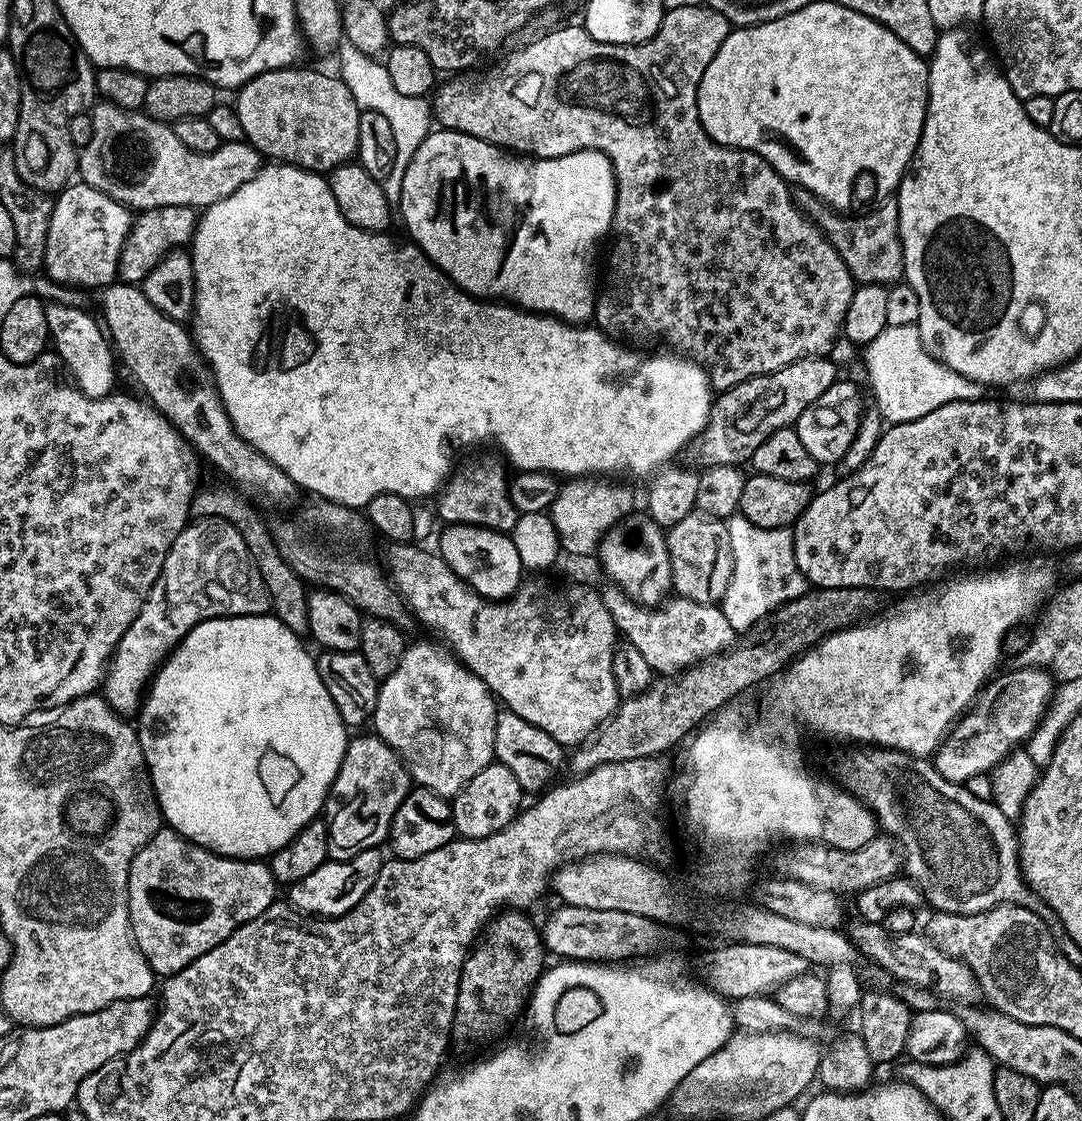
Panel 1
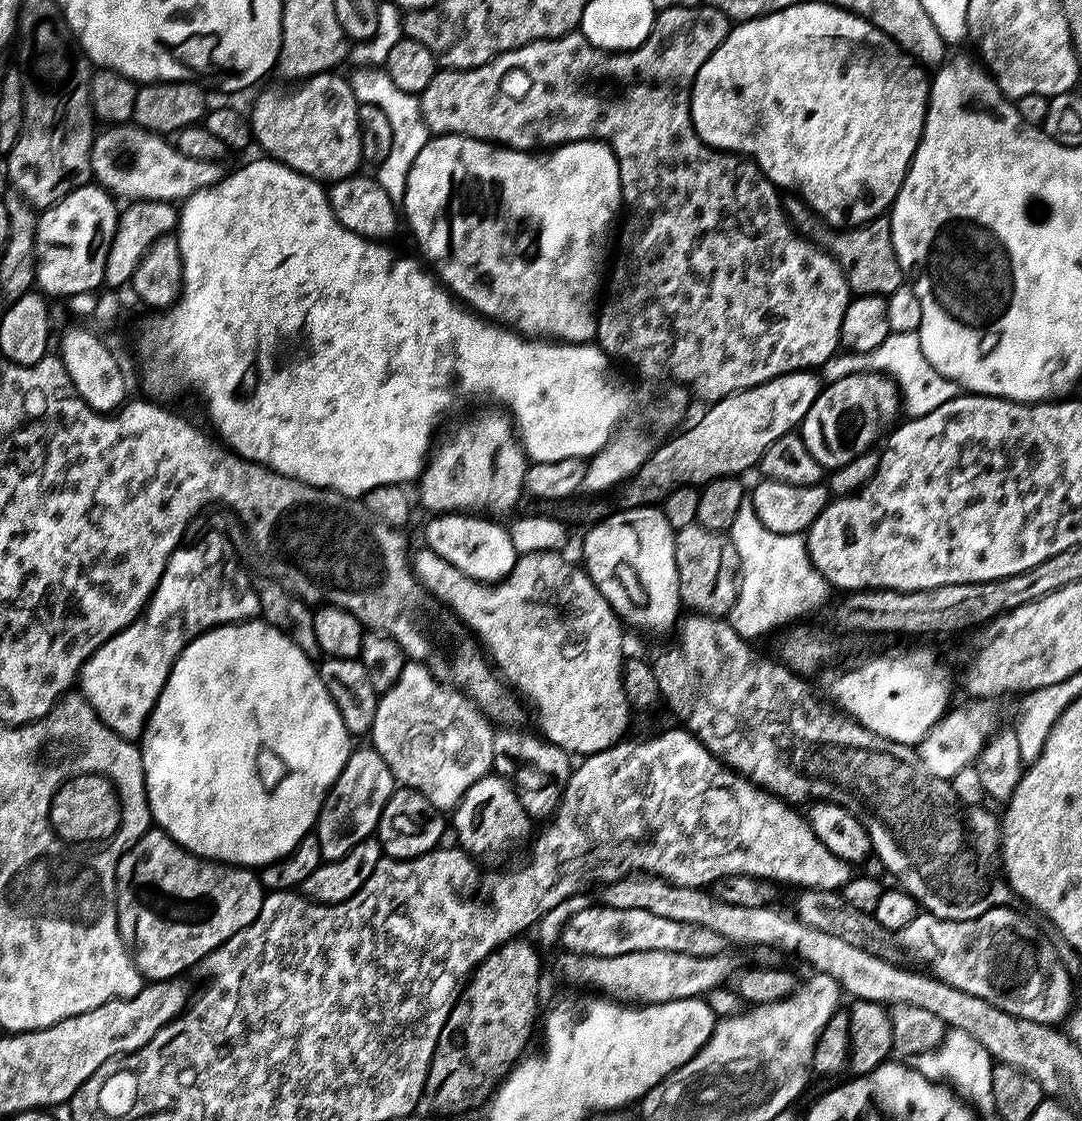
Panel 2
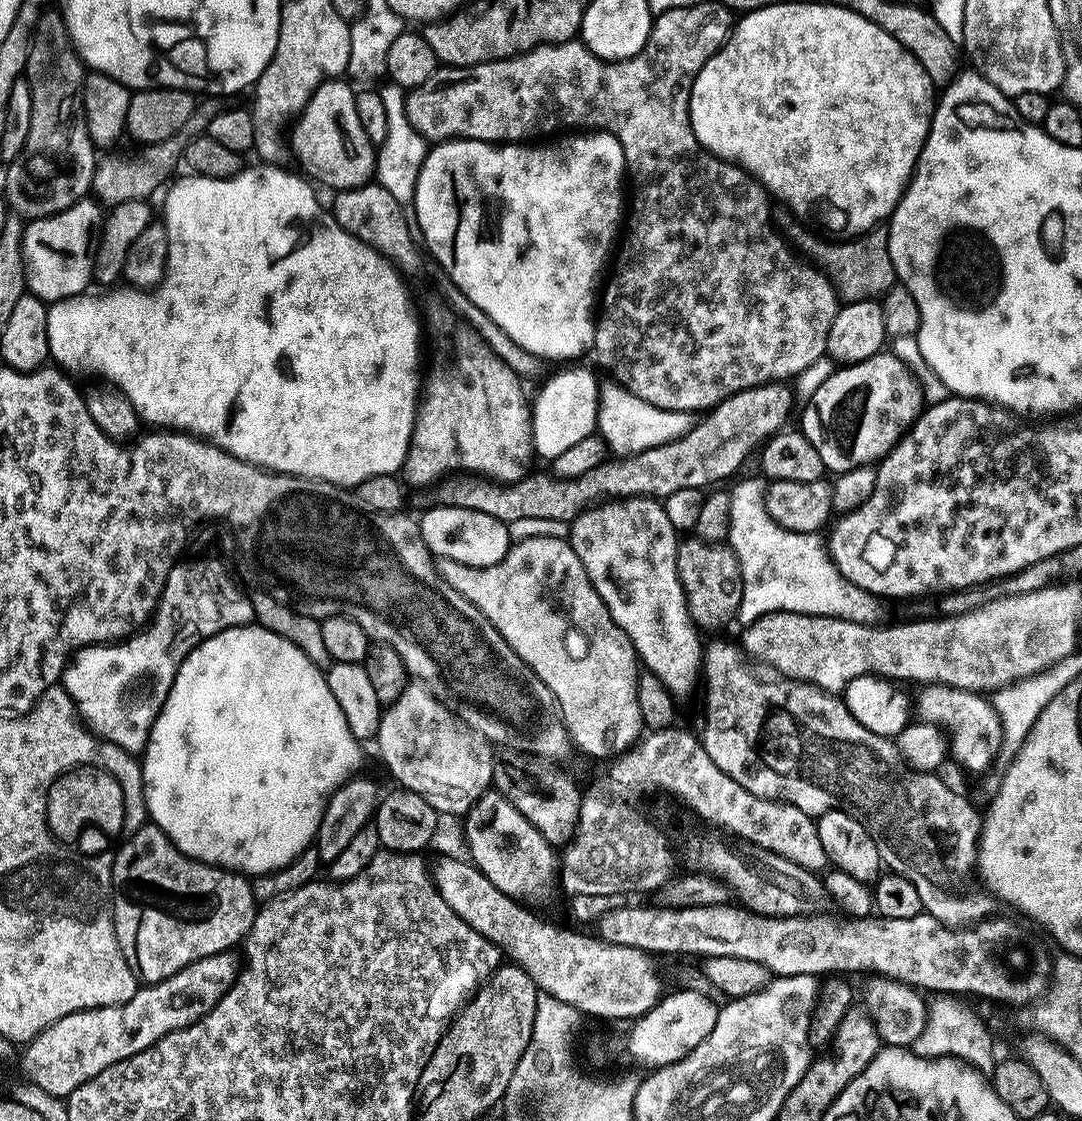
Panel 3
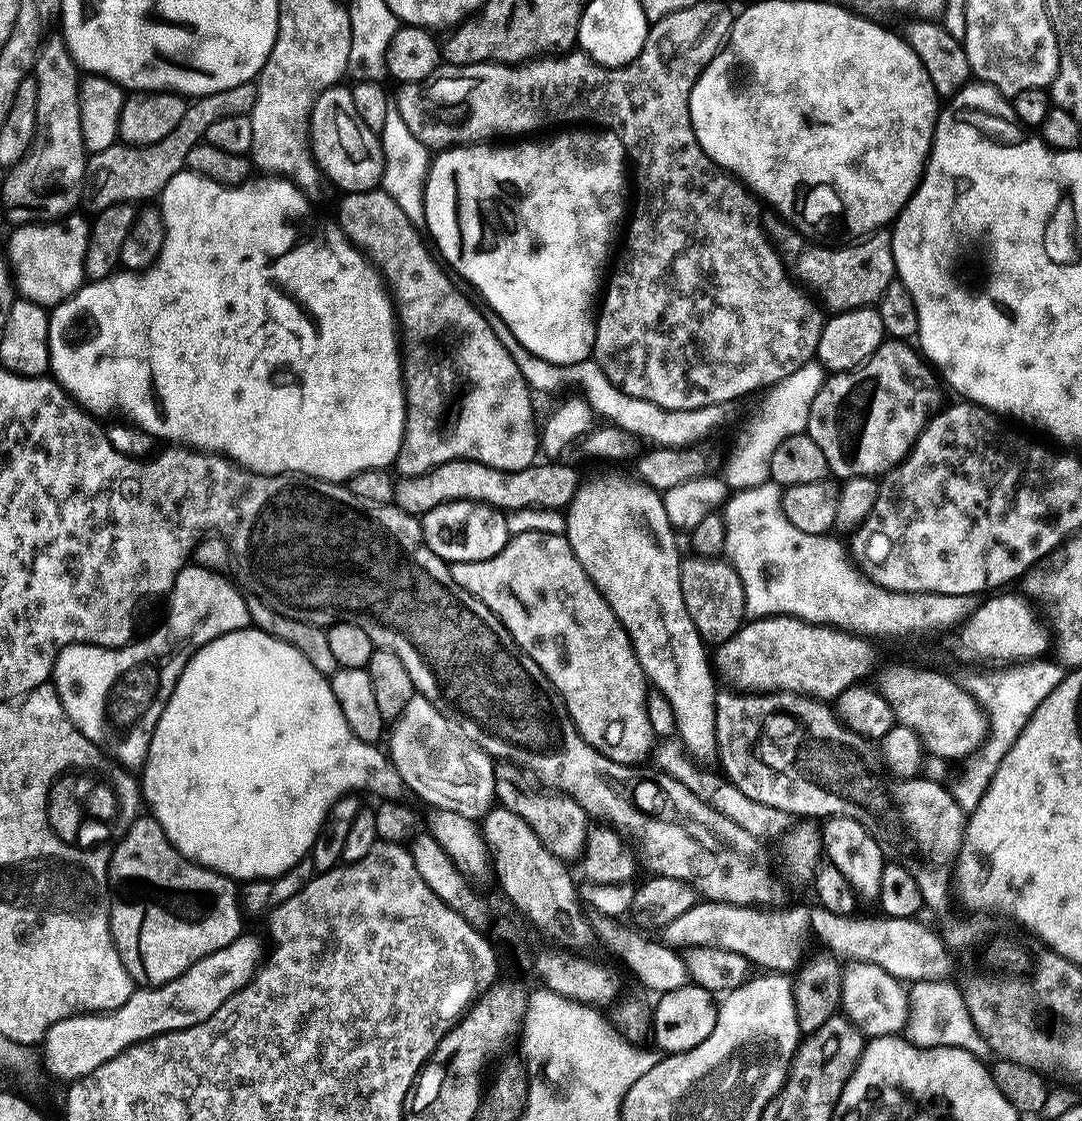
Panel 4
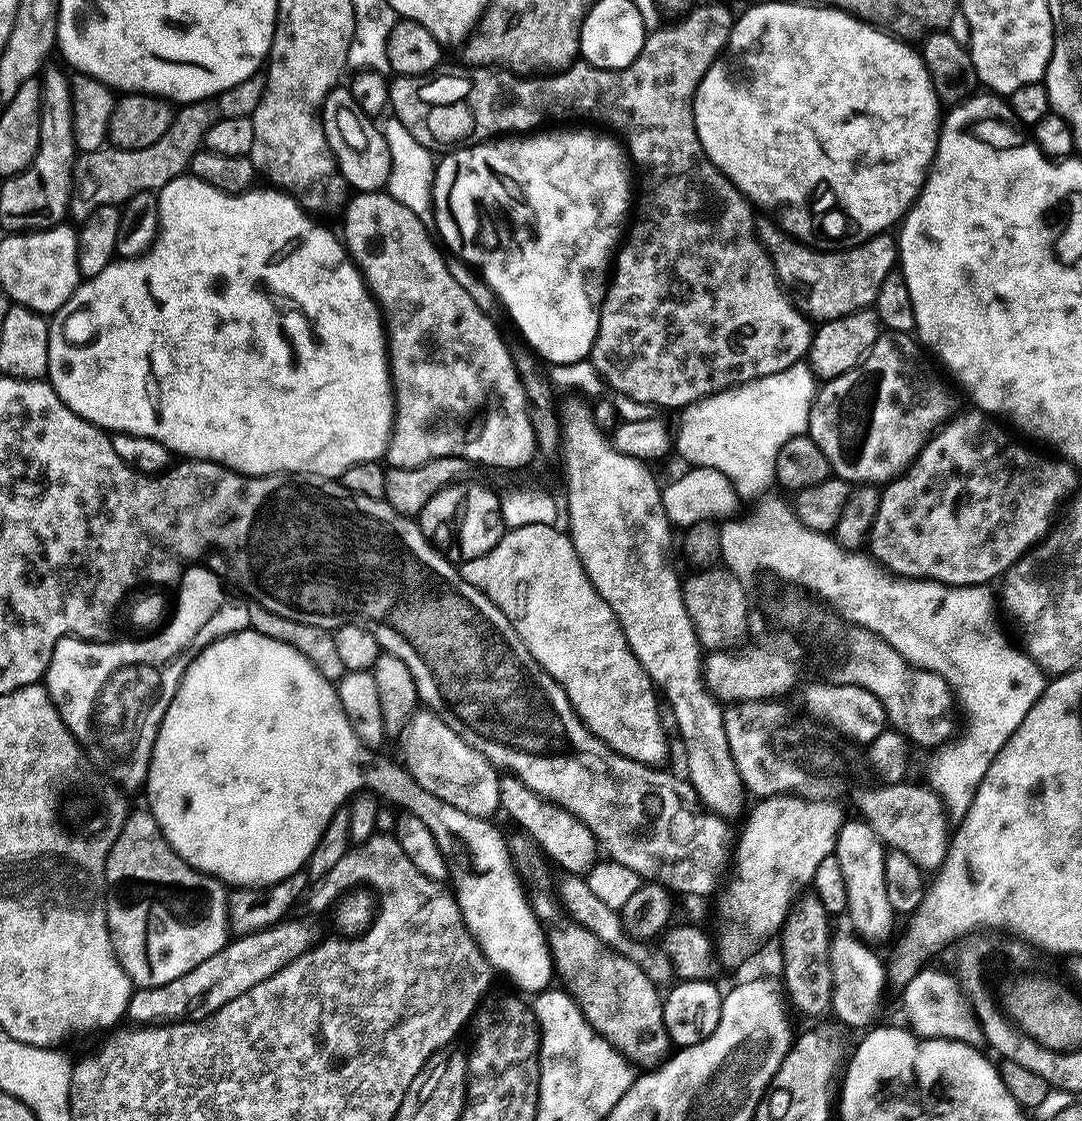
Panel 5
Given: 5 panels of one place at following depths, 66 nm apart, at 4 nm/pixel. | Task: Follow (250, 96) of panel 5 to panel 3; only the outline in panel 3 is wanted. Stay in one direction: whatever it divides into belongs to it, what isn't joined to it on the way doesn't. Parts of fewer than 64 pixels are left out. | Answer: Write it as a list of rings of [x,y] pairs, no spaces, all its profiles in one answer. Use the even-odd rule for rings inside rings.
[[[212,98],[205,99],[205,101],[205,104],[204,101],[197,103],[194,114],[190,114],[186,126],[182,126],[182,130],[178,130],[178,134],[174,134],[169,140],[164,140],[160,144],[145,147],[142,160],[128,162],[126,160],[114,161],[110,158],[101,159],[97,163],[96,173],[92,179],[91,191],[94,193],[95,199],[104,206],[121,204],[131,200],[148,200],[151,197],[151,192],[163,182],[166,174],[171,172],[172,167],[176,163],[178,165],[181,163],[184,148],[188,142],[201,135],[207,129],[212,117],[216,115],[217,101]]]

